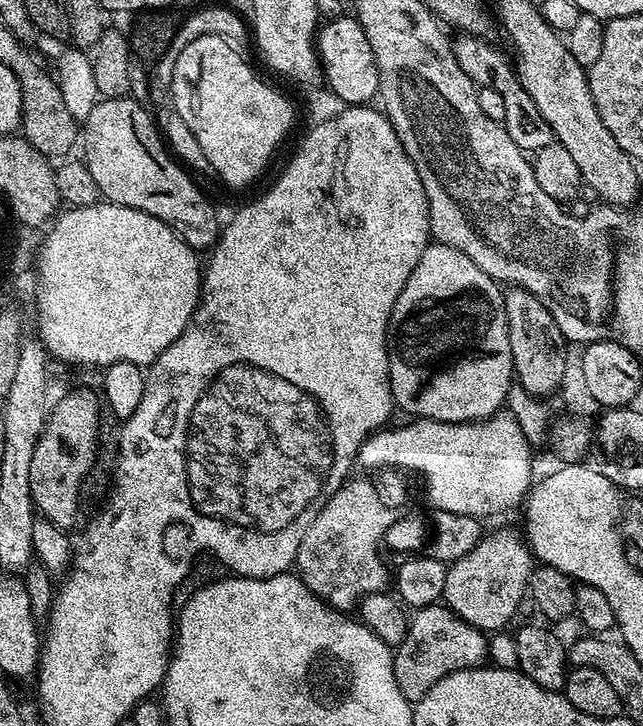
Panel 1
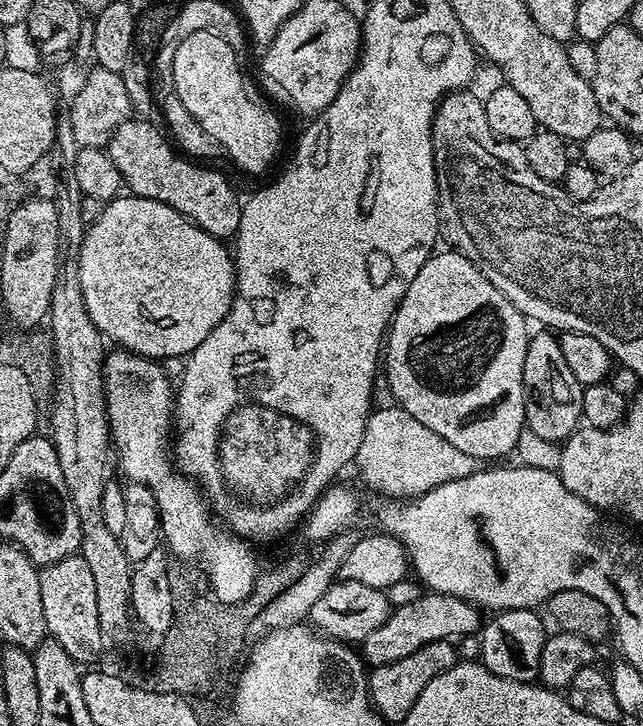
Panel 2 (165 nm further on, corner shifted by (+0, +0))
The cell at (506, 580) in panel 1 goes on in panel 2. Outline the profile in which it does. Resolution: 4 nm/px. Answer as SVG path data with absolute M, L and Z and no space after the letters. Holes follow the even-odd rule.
M424 592L415 600L395 607L386 622L368 635L360 644L360 653L369 667L388 665L406 658L430 642L475 635L482 624L481 611L466 600L438 592Z

